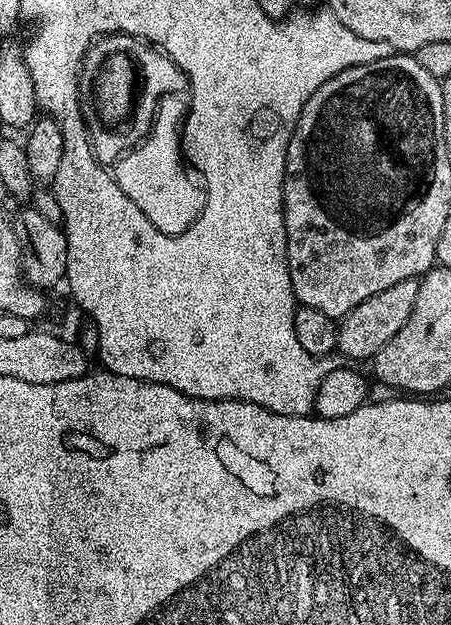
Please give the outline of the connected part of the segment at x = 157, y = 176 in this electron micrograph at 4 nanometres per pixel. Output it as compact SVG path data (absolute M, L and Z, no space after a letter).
M185 91L167 93L157 103L157 114L153 117L153 127L148 135L137 144L130 147L111 167L113 180L135 201L135 209L140 209L143 217L155 225L165 235L178 235L183 233L192 223L197 222L201 211L205 207L205 188L196 171L192 170L181 150L181 131L185 128L185 115L189 111L189 101Z

